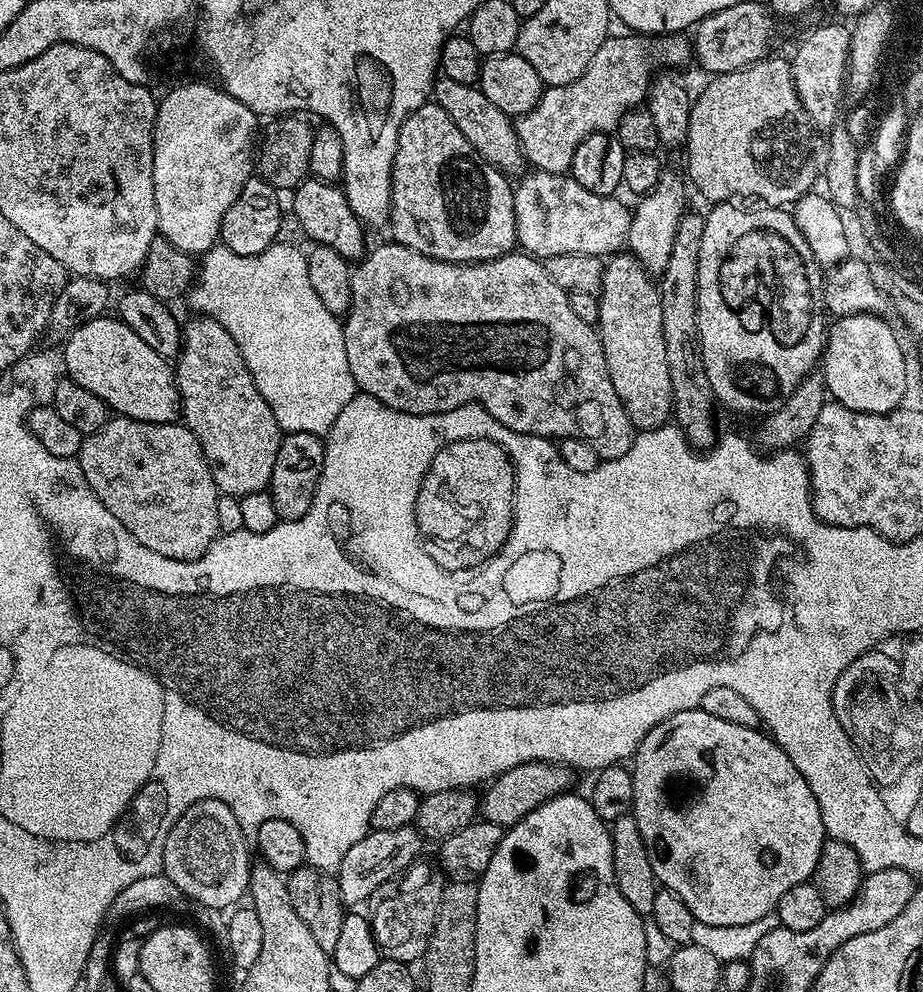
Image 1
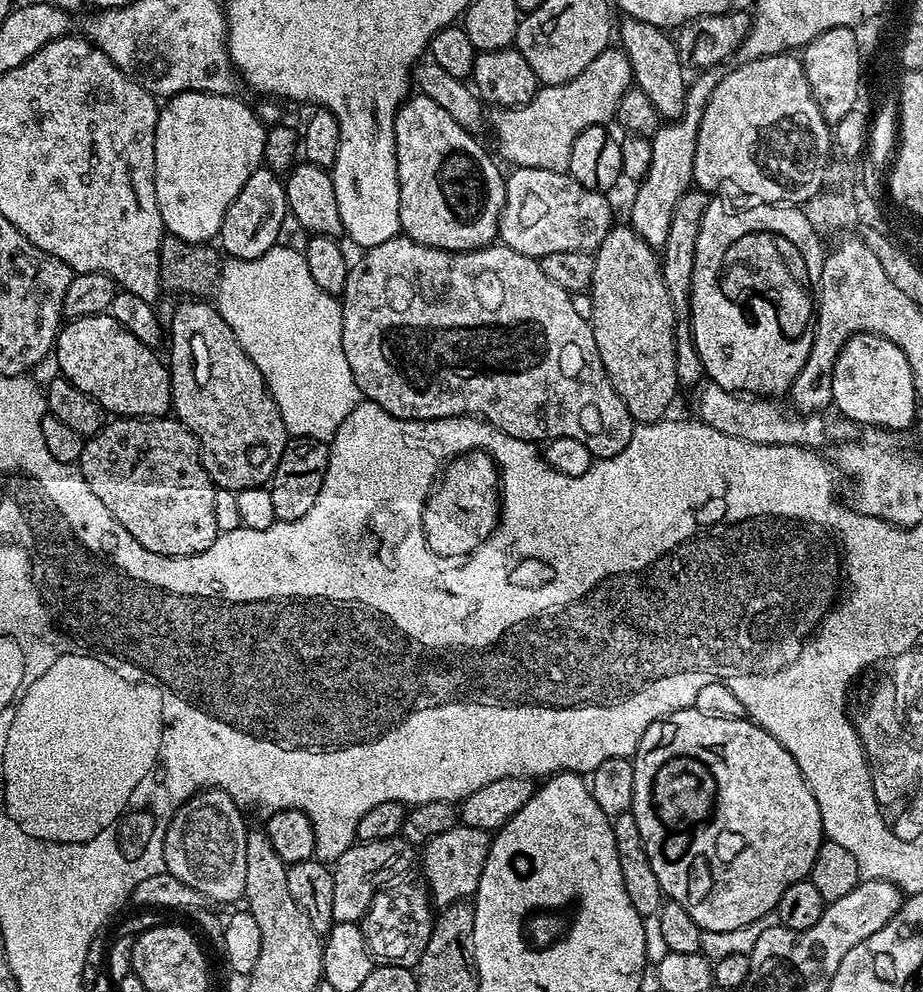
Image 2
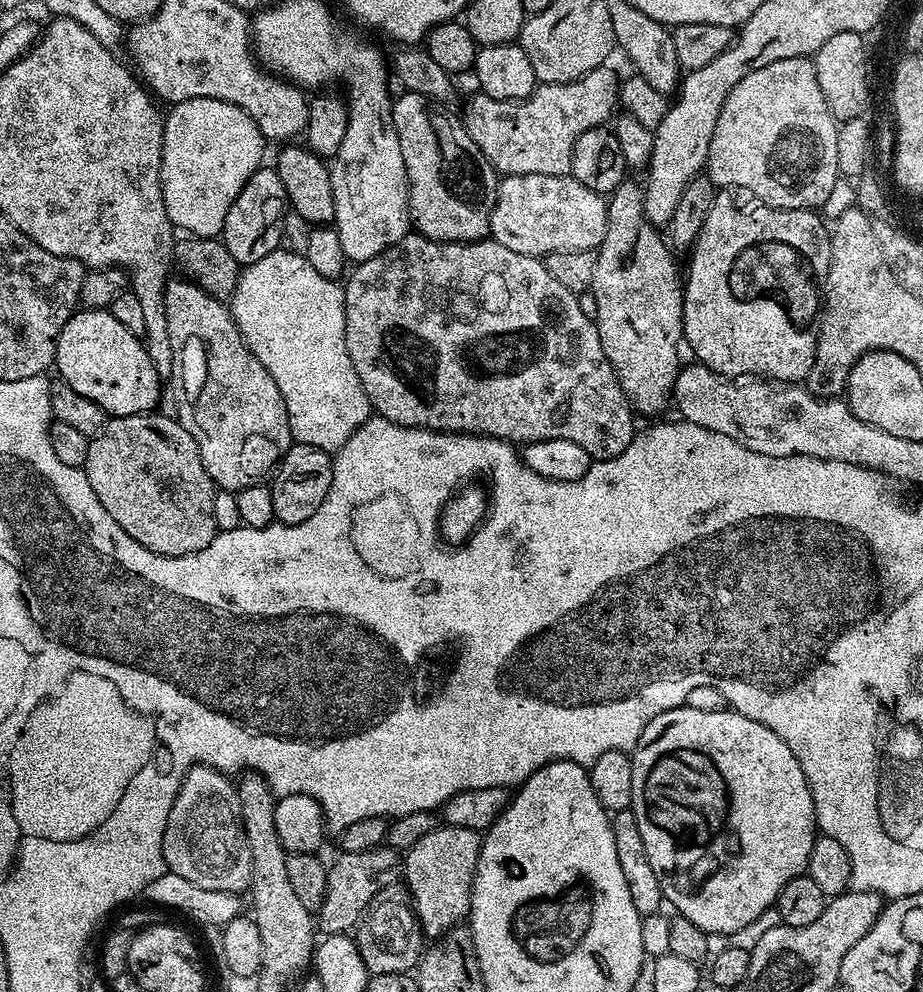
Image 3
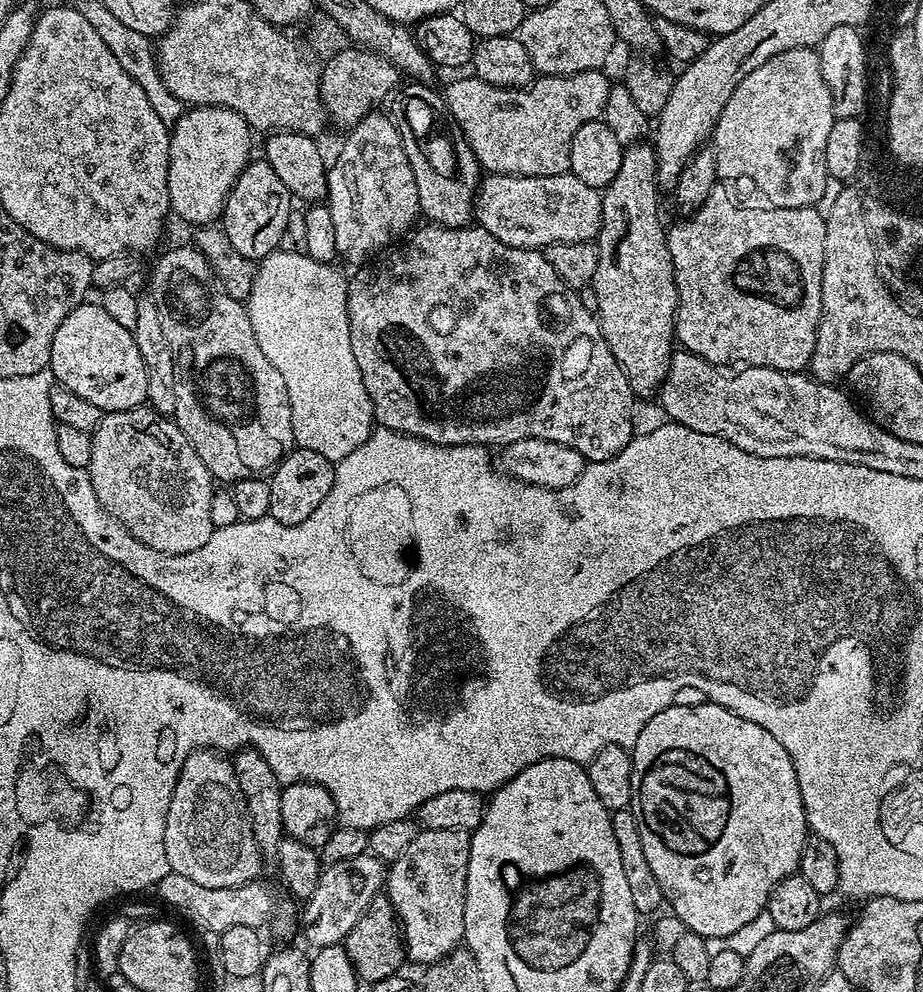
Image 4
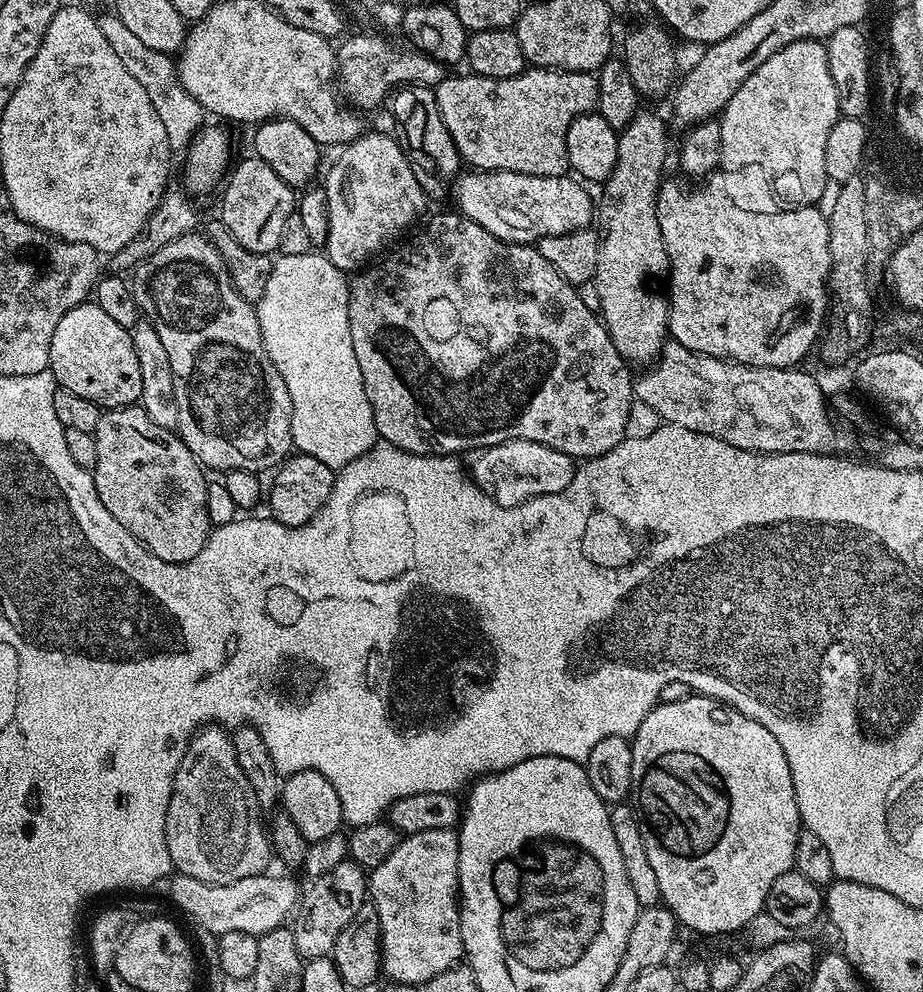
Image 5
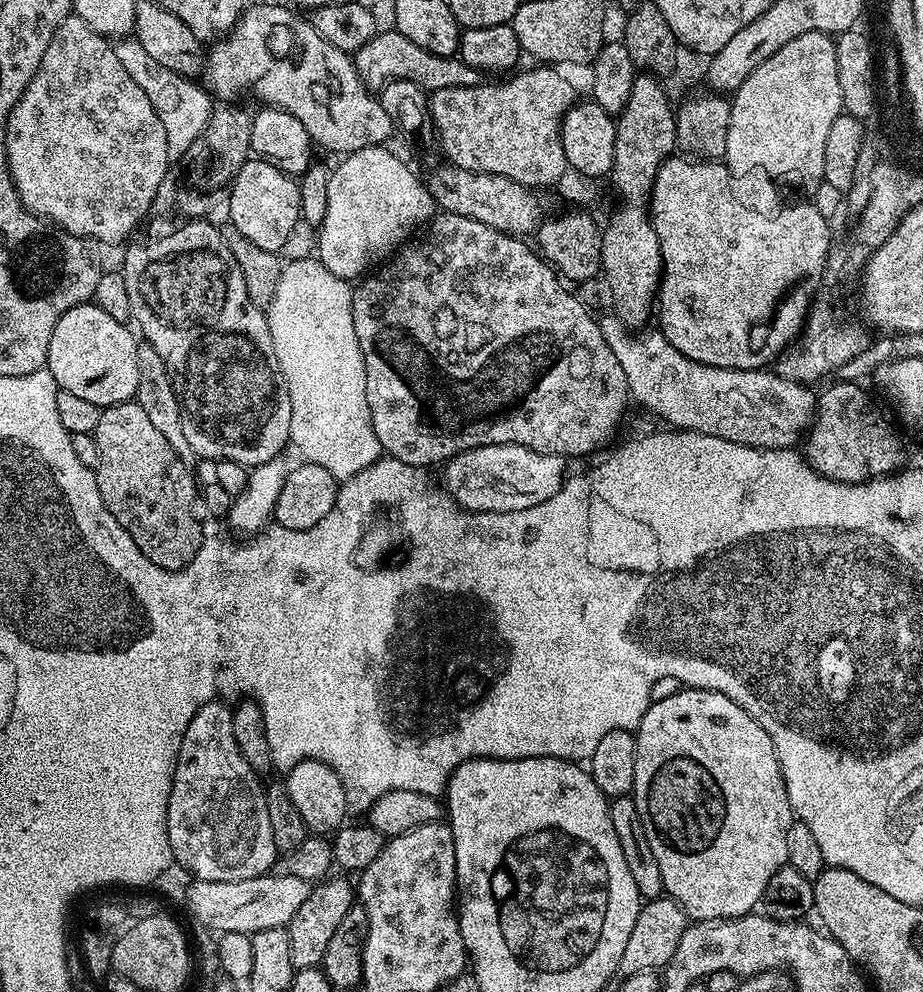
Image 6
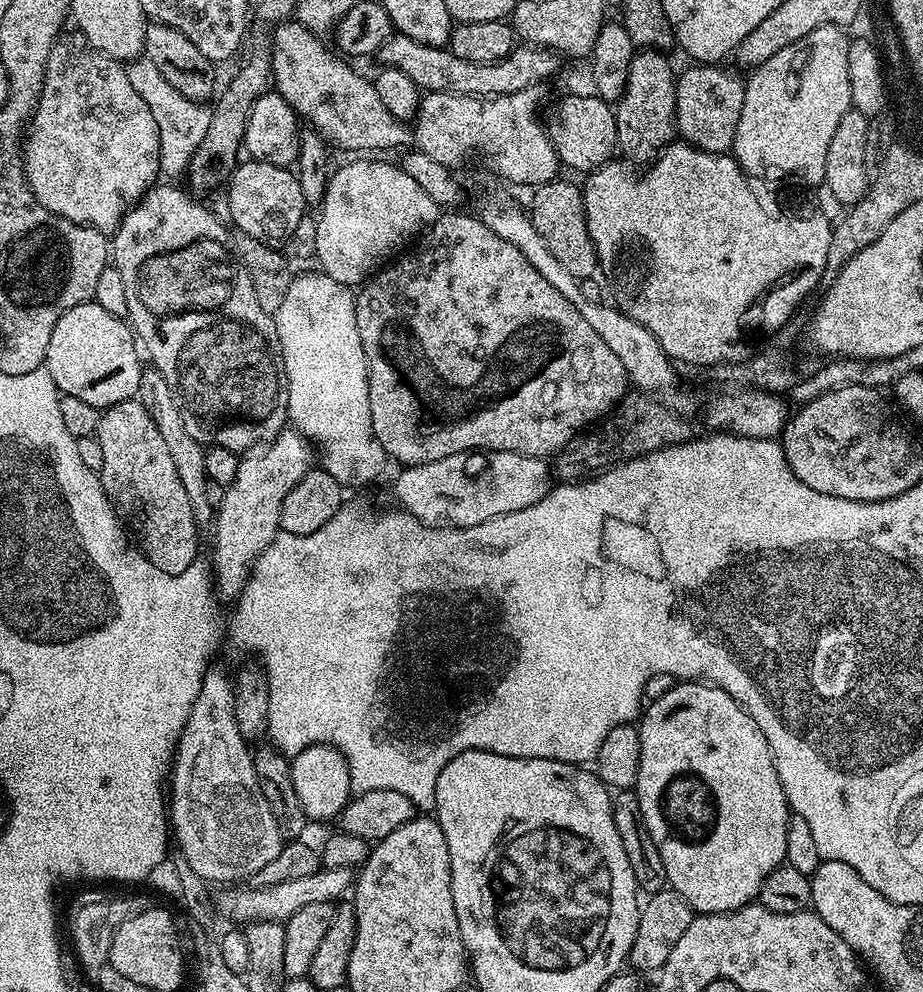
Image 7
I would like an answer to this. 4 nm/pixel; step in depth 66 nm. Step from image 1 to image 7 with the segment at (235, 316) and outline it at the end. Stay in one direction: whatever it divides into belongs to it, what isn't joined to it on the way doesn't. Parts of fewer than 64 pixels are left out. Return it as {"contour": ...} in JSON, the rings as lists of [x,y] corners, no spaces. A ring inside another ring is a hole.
{"contour":[[[323,271],[308,272],[305,276],[297,275],[292,284],[286,290],[286,298],[282,298],[282,306],[274,313],[276,321],[276,333],[280,343],[280,353],[284,359],[284,379],[288,382],[288,418],[291,427],[305,436],[324,455],[322,467],[329,472],[341,486],[349,489],[360,488],[363,484],[368,484],[371,480],[376,480],[380,476],[380,471],[384,468],[386,457],[384,448],[378,442],[374,434],[374,426],[370,418],[370,390],[368,389],[368,367],[366,366],[366,354],[362,350],[362,338],[358,338],[358,318],[356,317],[356,296],[353,289],[347,284],[334,282],[334,278],[324,275]]]}

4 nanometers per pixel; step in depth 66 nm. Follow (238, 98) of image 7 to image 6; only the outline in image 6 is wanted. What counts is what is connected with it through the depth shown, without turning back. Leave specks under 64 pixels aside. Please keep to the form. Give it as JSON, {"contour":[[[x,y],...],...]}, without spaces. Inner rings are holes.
{"contour":[[[224,102],[213,107],[212,116],[209,118],[208,126],[202,135],[202,145],[208,152],[213,152],[216,157],[212,164],[205,168],[187,168],[186,163],[176,162],[171,165],[162,178],[162,186],[158,186],[156,203],[153,204],[150,213],[152,224],[160,228],[163,224],[171,225],[175,216],[184,216],[188,220],[203,220],[212,218],[216,211],[227,205],[232,193],[232,183],[242,170],[242,166],[250,159],[250,130],[252,129],[253,113],[247,112],[236,102]]]}

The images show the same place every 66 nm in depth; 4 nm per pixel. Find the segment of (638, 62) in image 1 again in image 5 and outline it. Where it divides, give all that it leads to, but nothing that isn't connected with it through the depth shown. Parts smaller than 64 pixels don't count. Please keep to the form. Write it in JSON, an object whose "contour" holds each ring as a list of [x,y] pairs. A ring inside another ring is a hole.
{"contour":[[[525,67],[514,78],[486,78],[445,75],[434,91],[436,105],[450,130],[461,161],[469,169],[482,172],[517,172],[527,176],[562,176],[569,171],[566,134],[574,118],[585,116],[600,102],[600,85],[591,72],[562,72],[555,68]]]}

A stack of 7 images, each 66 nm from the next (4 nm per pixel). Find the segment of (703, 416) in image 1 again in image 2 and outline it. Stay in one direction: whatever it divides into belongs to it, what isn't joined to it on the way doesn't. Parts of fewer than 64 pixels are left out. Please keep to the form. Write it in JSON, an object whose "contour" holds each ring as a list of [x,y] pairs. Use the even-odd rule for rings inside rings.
{"contour":[[[689,190],[678,198],[678,206],[674,206],[674,215],[670,218],[670,231],[666,234],[666,242],[659,253],[662,278],[666,282],[666,290],[670,294],[670,302],[676,311],[676,373],[680,384],[699,385],[705,379],[704,367],[696,353],[692,341],[692,325],[684,322],[689,319],[688,293],[692,291],[694,278],[694,250],[698,250],[698,230],[702,230],[702,218],[710,203],[709,193],[699,190]]]}

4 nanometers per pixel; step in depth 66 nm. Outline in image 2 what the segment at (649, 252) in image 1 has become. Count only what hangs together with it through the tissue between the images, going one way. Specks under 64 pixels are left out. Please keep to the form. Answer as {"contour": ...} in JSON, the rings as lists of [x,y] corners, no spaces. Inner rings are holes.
{"contour":[[[704,70],[699,73],[696,81],[694,79],[687,85],[685,94],[685,109],[676,120],[661,123],[656,135],[651,137],[652,153],[650,154],[650,170],[646,170],[643,180],[635,185],[636,197],[632,200],[632,220],[630,226],[637,232],[650,247],[657,250],[663,249],[666,242],[666,234],[670,231],[670,218],[674,215],[674,206],[678,206],[678,198],[686,194],[693,187],[694,181],[694,150],[698,142],[698,126],[702,122],[702,114],[706,102],[710,102],[710,94],[714,94],[714,86],[718,86],[721,73],[716,70]]]}

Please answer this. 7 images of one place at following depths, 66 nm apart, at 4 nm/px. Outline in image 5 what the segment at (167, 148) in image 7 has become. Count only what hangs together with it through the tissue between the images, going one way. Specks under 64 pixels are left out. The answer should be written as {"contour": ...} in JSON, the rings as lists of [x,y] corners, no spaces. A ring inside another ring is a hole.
{"contour":[[[108,13],[100,19],[100,29],[106,34],[106,40],[114,49],[114,54],[122,61],[122,66],[143,87],[150,97],[150,102],[157,111],[162,126],[166,129],[167,140],[170,142],[173,151],[181,151],[191,143],[192,137],[198,132],[205,119],[205,111],[201,104],[182,86],[179,73],[176,70],[175,61],[169,53],[151,50],[150,46],[139,41],[138,34],[133,34],[127,29],[126,24],[118,18],[115,13]]]}

